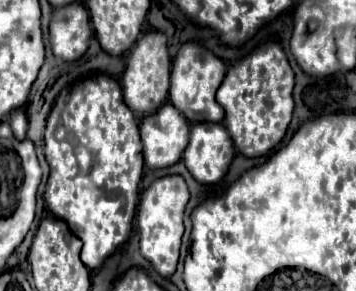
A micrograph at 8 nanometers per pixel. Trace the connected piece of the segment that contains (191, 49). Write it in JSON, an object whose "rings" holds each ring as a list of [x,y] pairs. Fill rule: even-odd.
{"rings":[[[187,42],[181,46],[177,58],[173,60],[171,70],[171,90],[169,102],[189,120],[189,122],[221,122],[225,110],[215,102],[215,92],[223,82],[227,66],[213,52],[205,50],[195,42]]]}

